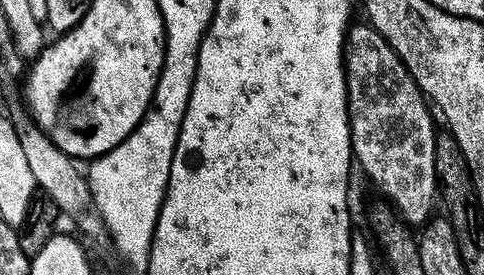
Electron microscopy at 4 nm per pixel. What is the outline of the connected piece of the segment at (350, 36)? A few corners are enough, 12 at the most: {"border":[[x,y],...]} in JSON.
{"border":[[366,21],[343,45],[351,153],[404,223],[437,207],[437,126]]}

